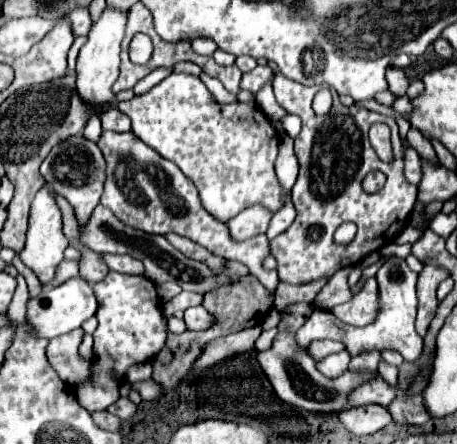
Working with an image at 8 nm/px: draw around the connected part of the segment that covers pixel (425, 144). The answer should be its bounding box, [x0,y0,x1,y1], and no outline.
[407,128,437,162]

